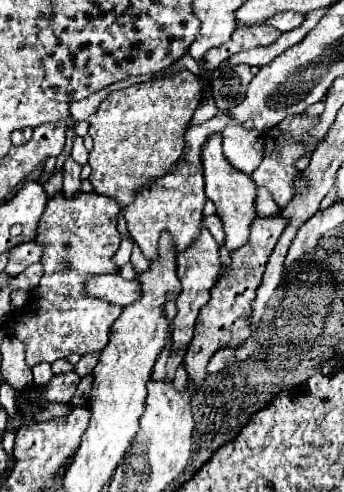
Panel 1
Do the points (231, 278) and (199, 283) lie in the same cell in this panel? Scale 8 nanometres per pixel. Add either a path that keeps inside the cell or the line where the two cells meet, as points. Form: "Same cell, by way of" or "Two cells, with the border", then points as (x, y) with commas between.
Two cells, with the border (186, 351), (194, 336), (194, 327), (199, 310), (209, 301), (213, 286), (215, 286), (223, 271)

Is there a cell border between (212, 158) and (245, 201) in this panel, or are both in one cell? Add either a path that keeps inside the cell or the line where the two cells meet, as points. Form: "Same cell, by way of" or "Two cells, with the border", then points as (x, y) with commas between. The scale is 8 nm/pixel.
Same cell, by way of (226, 184)

